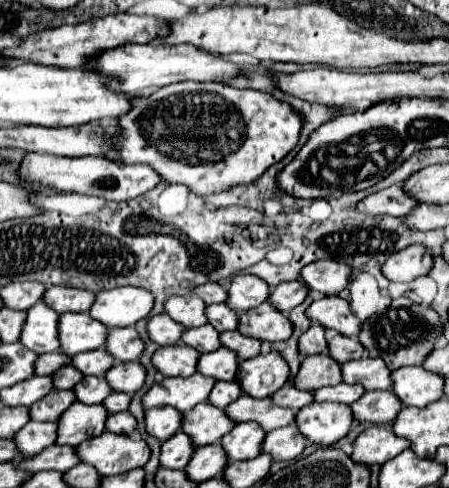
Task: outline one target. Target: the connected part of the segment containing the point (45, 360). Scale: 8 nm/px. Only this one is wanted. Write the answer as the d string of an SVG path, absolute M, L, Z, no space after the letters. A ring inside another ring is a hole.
M59 351L47 353L47 355L39 355L39 361L35 361L35 375L51 375L59 367L69 365L69 363L71 363L71 359L65 357L63 353L59 353Z

